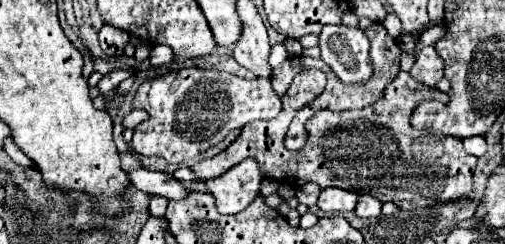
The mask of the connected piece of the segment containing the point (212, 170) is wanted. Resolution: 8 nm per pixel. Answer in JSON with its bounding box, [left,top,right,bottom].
[191,68,477,210]

